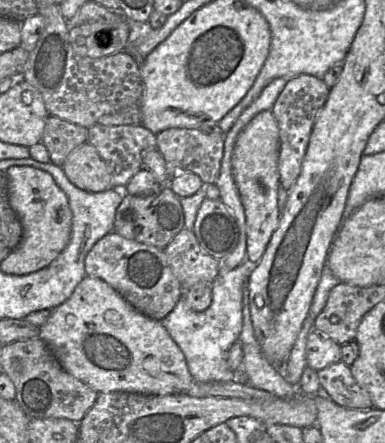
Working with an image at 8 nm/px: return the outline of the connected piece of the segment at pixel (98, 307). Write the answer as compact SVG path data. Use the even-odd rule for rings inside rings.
M88 275L65 302L51 309L47 322L40 326L38 338L47 344L66 372L97 393L129 392L156 396L185 394L195 382L183 352L162 323L136 310L103 280Z

